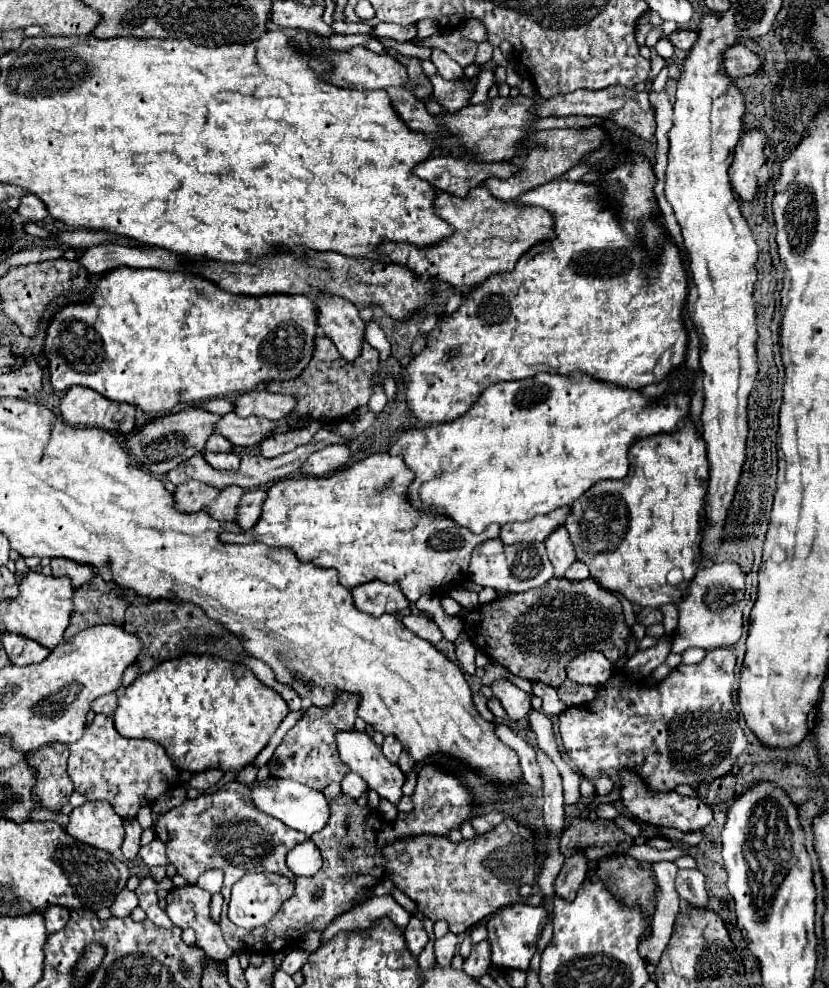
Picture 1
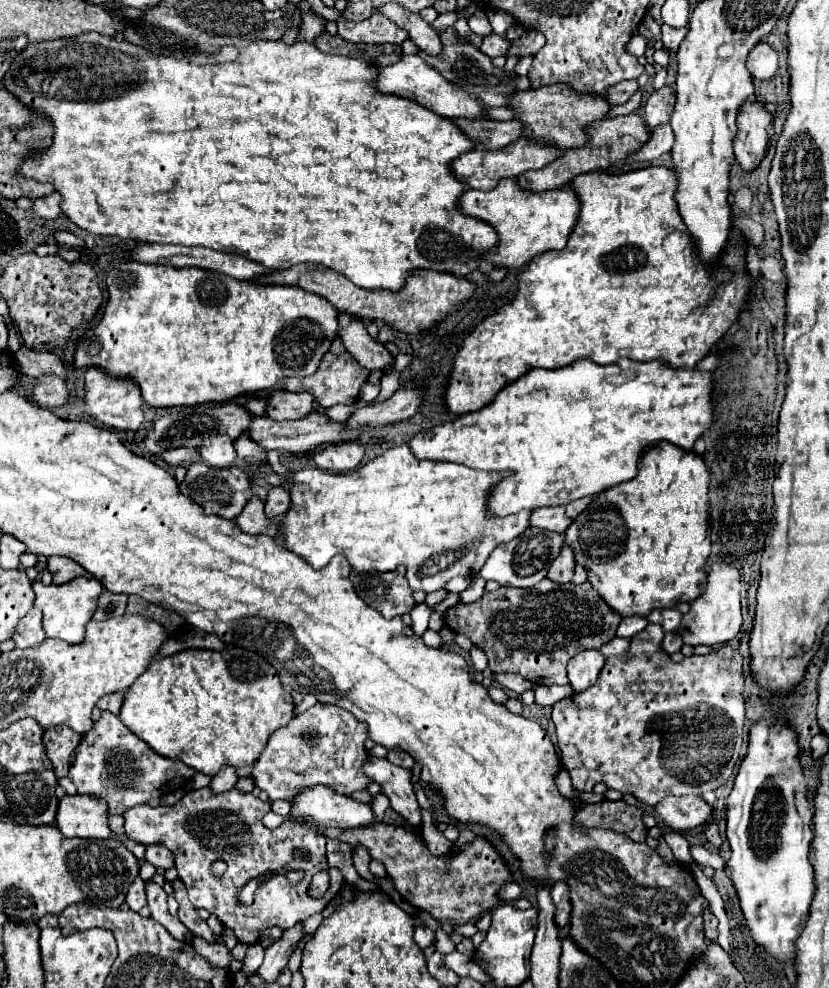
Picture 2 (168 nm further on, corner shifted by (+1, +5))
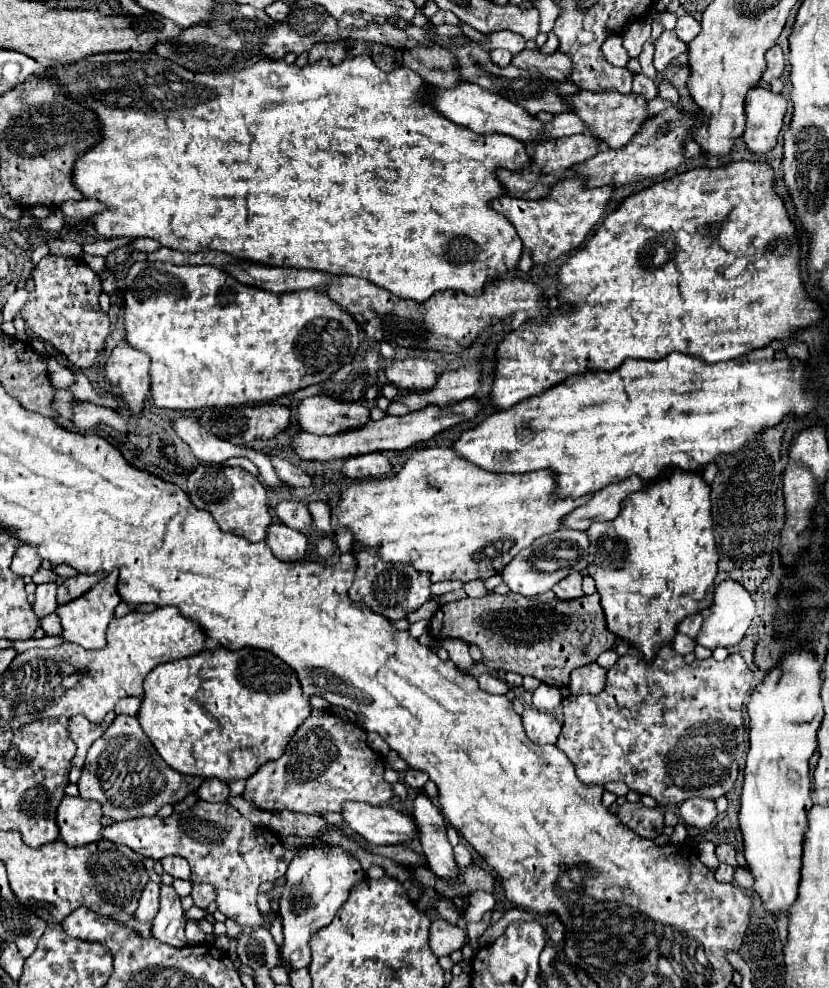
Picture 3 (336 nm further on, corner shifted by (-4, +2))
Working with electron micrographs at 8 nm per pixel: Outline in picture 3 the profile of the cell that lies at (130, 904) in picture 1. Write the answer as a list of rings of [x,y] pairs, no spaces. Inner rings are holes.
[[[149,881],[141,893],[135,917],[139,921],[151,921],[157,915],[157,909],[159,909],[159,885]]]

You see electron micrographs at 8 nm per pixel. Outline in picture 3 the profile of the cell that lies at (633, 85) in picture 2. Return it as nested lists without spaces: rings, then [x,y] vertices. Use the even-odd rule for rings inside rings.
[[[639,73],[635,77],[635,85],[633,85],[633,91],[637,95],[643,95],[645,101],[651,101],[653,97],[657,97],[657,87],[655,87],[655,81],[651,81],[649,77],[645,77],[643,73]]]

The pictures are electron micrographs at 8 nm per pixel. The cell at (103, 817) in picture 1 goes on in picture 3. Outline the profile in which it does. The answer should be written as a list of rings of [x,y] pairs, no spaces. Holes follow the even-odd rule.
[[[63,797],[57,807],[57,825],[67,845],[85,845],[101,841],[101,805],[83,797]]]

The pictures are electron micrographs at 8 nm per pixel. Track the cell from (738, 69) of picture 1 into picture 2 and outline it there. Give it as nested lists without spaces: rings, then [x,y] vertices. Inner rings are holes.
[[[760,42],[752,50],[752,54],[748,54],[748,70],[750,70],[752,78],[756,78],[756,80],[772,78],[778,70],[778,56],[772,50],[772,46],[768,46],[766,42]]]

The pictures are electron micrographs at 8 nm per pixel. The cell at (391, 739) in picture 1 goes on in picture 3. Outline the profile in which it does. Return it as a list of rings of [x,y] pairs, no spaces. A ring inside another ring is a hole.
[[[407,769],[405,771],[405,783],[413,789],[423,789],[423,785],[427,783],[427,773],[419,771],[419,769]]]

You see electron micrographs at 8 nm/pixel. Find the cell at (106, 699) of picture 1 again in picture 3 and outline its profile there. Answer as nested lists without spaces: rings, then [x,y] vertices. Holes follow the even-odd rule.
[[[123,697],[123,699],[115,705],[115,713],[117,713],[117,715],[137,715],[139,703],[141,703],[141,697]]]

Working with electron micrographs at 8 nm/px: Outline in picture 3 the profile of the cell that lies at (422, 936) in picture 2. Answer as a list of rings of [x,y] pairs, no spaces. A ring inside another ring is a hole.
[[[439,919],[431,923],[429,929],[429,947],[431,951],[441,957],[441,955],[451,955],[453,951],[461,949],[465,943],[465,931]]]

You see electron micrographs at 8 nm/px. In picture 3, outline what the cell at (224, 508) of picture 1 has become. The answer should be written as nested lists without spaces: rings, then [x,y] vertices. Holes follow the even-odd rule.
[[[283,523],[269,525],[269,533],[265,537],[265,543],[273,551],[273,555],[277,555],[283,561],[303,559],[305,549],[307,549],[307,537],[297,529],[289,529]]]

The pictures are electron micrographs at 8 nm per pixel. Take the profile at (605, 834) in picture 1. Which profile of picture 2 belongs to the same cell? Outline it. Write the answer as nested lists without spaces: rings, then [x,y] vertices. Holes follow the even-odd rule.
[[[602,802],[588,804],[576,812],[576,822],[584,828],[610,828],[614,832],[628,834],[634,842],[642,842],[648,836],[648,828],[642,822],[644,812],[638,806],[628,806],[626,802]]]

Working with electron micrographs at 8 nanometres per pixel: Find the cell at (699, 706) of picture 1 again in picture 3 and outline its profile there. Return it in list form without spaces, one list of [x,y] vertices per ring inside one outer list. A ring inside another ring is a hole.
[[[671,643],[661,645],[661,649],[657,651],[657,655],[651,661],[647,661],[643,657],[643,653],[631,645],[627,649],[627,653],[623,657],[619,657],[619,661],[607,671],[607,683],[599,695],[569,695],[563,699],[563,729],[557,739],[557,747],[571,759],[571,763],[575,765],[575,771],[577,771],[577,779],[585,785],[605,785],[609,781],[621,781],[631,791],[637,791],[639,795],[651,795],[659,805],[681,805],[683,801],[687,801],[691,797],[717,799],[733,789],[737,773],[739,773],[737,759],[745,757],[745,751],[747,751],[745,727],[743,727],[743,705],[745,705],[747,693],[751,691],[751,685],[753,685],[753,673],[739,653],[729,655],[725,661],[715,661],[713,657],[709,657],[709,659],[701,659],[701,661],[695,659],[691,665],[687,665],[683,661],[683,657],[673,651]]]

